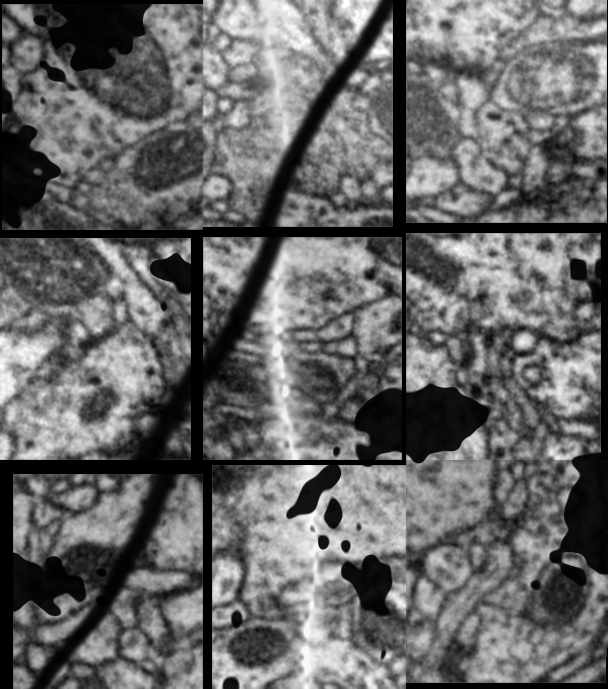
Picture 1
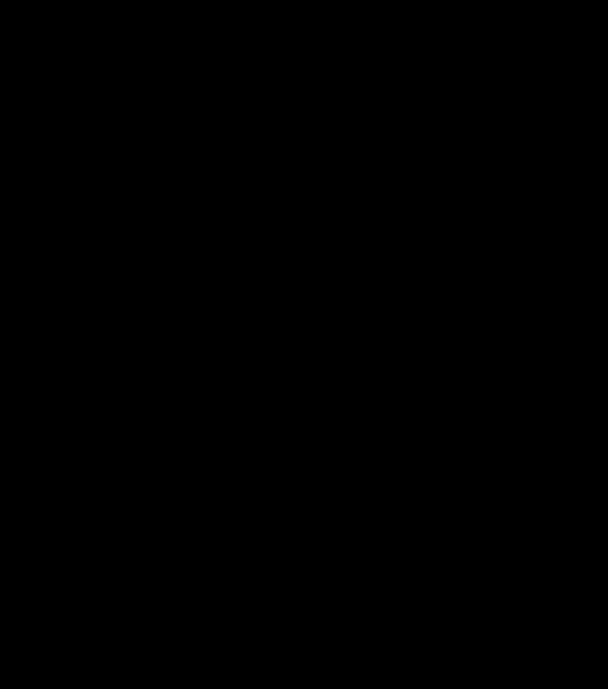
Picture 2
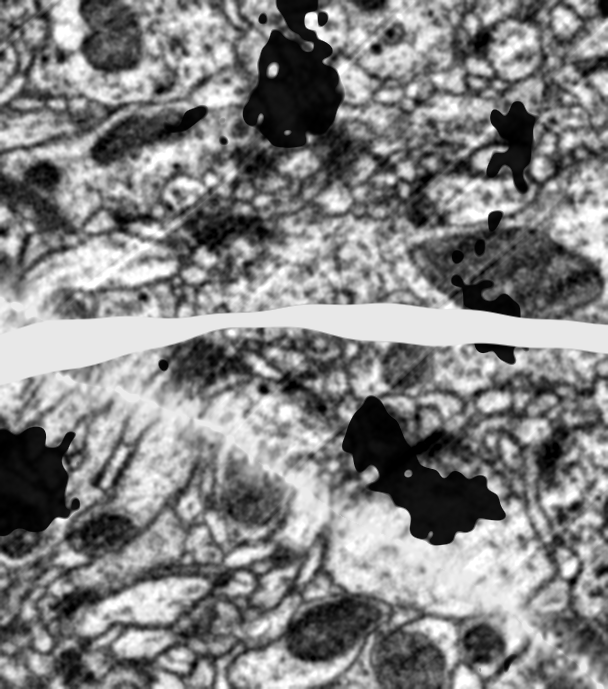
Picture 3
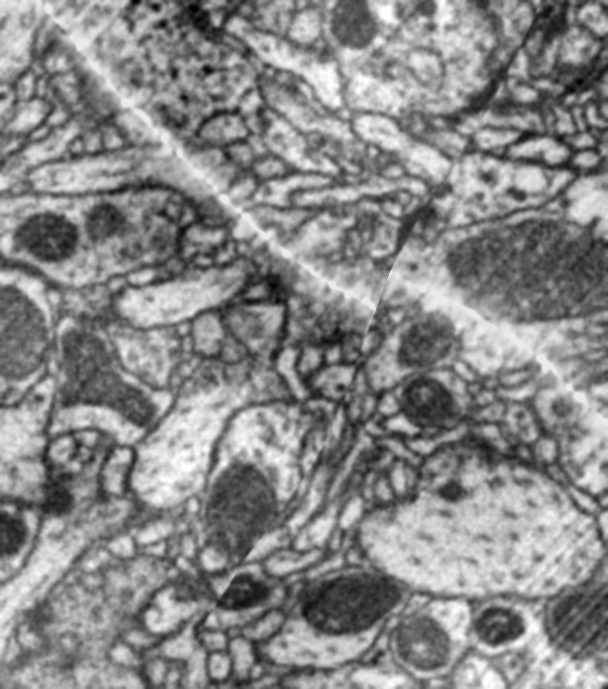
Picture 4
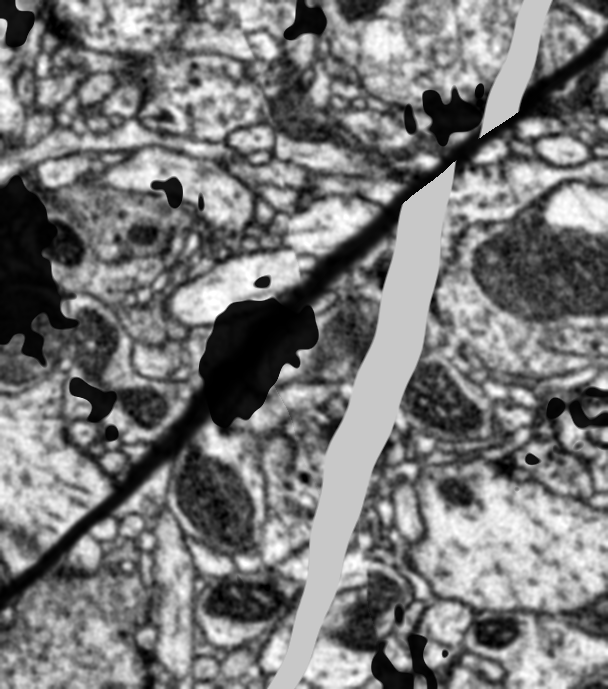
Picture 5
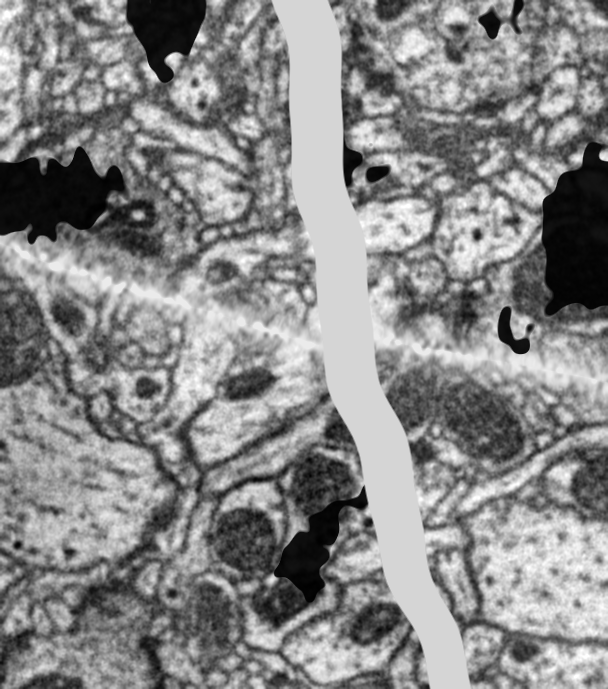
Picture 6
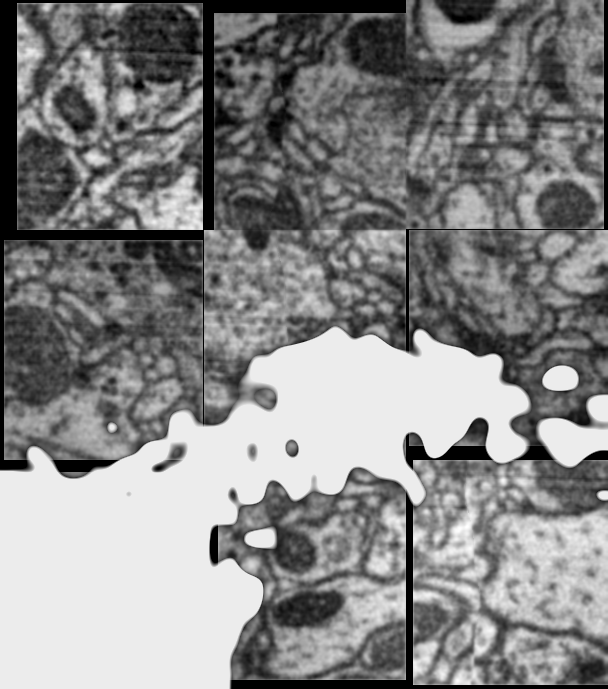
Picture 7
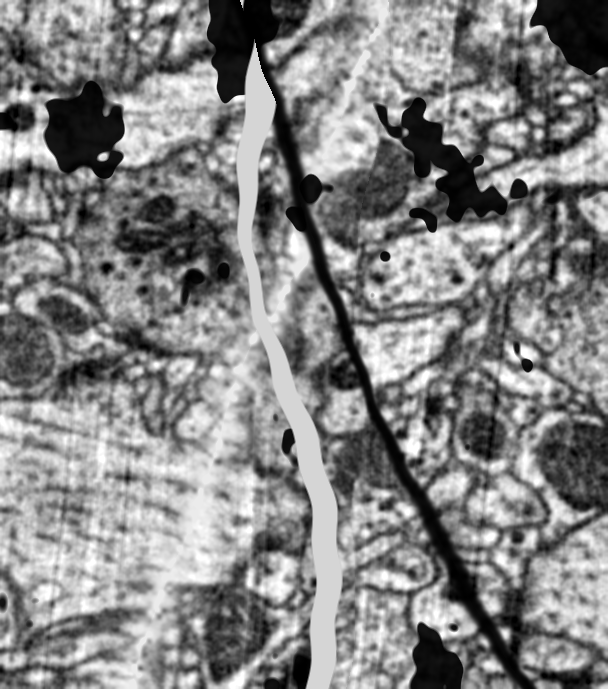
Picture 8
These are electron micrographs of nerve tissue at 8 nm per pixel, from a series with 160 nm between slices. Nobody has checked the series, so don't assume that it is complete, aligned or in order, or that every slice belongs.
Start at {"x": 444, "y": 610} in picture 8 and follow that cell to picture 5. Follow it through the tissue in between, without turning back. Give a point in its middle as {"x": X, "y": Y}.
{"x": 359, "y": 632}

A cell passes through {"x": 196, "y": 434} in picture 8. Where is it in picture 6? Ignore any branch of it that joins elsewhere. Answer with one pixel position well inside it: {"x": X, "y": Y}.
{"x": 139, "y": 392}

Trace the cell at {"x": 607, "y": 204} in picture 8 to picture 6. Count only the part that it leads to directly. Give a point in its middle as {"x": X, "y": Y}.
{"x": 516, "y": 184}

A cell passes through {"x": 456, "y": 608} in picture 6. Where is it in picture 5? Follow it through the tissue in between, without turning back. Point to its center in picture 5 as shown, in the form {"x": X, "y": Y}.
{"x": 409, "y": 523}

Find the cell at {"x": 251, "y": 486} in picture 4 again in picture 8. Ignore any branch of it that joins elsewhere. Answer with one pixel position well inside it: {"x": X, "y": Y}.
{"x": 275, "y": 576}

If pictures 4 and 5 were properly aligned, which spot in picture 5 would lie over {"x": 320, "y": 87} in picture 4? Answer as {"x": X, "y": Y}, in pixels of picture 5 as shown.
{"x": 325, "y": 64}

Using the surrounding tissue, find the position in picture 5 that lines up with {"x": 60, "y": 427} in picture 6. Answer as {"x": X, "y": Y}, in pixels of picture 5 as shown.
{"x": 67, "y": 435}

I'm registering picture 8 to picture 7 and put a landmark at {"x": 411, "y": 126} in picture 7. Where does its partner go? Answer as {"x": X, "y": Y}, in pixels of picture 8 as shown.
{"x": 213, "y": 130}

